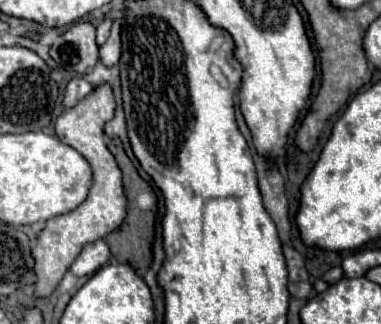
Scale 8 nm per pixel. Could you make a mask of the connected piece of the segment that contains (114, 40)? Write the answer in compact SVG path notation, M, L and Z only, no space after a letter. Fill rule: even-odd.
M114 21L112 25L112 33L108 37L108 41L99 48L99 59L106 66L118 65L118 59L122 55L122 43L120 43L120 29L122 29L122 21Z

